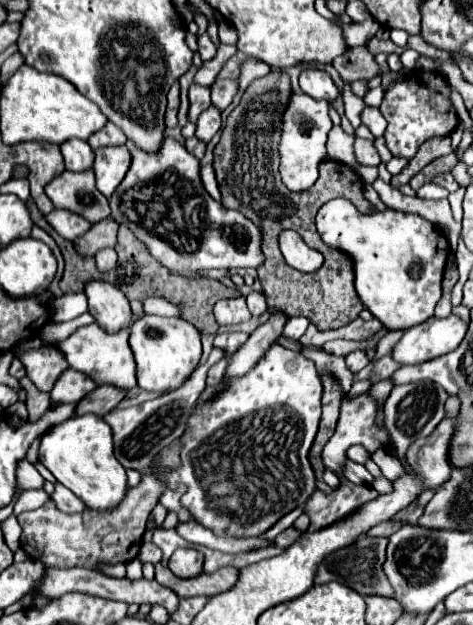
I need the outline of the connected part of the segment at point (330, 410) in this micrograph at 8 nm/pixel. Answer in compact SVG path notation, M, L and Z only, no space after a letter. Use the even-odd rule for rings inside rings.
M324 376L322 378L324 384L324 398L322 398L322 420L320 420L320 430L316 436L316 442L312 446L312 466L316 466L316 474L318 478L322 478L326 466L322 462L322 448L324 444L332 438L336 422L338 422L338 414L340 414L340 402L344 398L342 388L338 386L338 382L332 376Z

